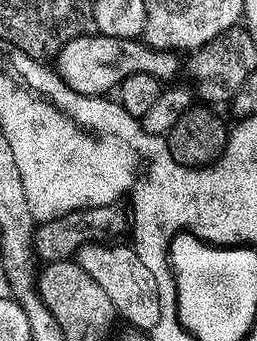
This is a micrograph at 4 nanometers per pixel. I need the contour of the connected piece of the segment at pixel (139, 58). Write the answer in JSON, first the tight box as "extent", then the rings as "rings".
{"extent":[54,32,176,97],"rings":[[[98,32],[82,37],[74,37],[61,46],[54,57],[54,68],[73,91],[87,97],[103,97],[111,94],[126,75],[154,75],[161,83],[168,83],[176,73],[175,52],[154,49],[140,39],[114,39]]]}

